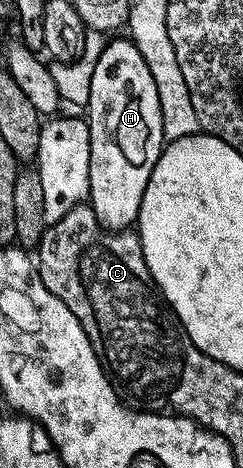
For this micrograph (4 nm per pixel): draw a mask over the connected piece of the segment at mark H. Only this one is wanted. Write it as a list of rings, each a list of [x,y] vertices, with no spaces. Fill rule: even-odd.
[[[110,39],[106,43],[104,51],[97,59],[95,70],[88,73],[87,76],[87,79],[89,79],[89,116],[87,115],[89,126],[89,195],[87,203],[97,215],[97,222],[101,227],[109,229],[110,232],[123,232],[132,229],[137,223],[139,206],[143,202],[143,190],[147,190],[151,170],[155,170],[155,162],[161,157],[161,149],[165,147],[167,141],[163,130],[163,114],[160,113],[159,91],[156,90],[155,80],[151,76],[151,70],[148,69],[147,62],[144,61],[143,55],[133,44],[132,39],[112,40]]]

